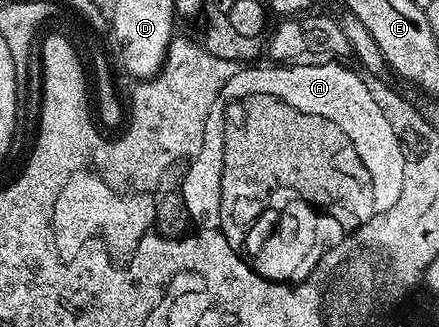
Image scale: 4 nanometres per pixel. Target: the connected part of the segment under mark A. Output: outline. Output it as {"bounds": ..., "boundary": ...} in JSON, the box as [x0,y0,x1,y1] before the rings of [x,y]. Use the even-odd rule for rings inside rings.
{"bounds":[260,62,400,188],"boundary":[[[296,62],[296,70],[292,70],[292,63],[272,67],[276,68],[264,66],[260,72],[260,90],[290,94],[290,102],[300,110],[312,110],[336,120],[348,130],[372,174],[380,174],[380,178],[376,176],[374,180],[398,184],[400,188],[400,148],[396,148],[396,136],[392,136],[392,128],[384,124],[385,116],[380,116],[382,108],[376,108],[376,104],[368,100],[368,92],[360,88],[365,77],[355,67],[347,68],[344,62]],[[376,152],[380,152],[380,166]]]}

